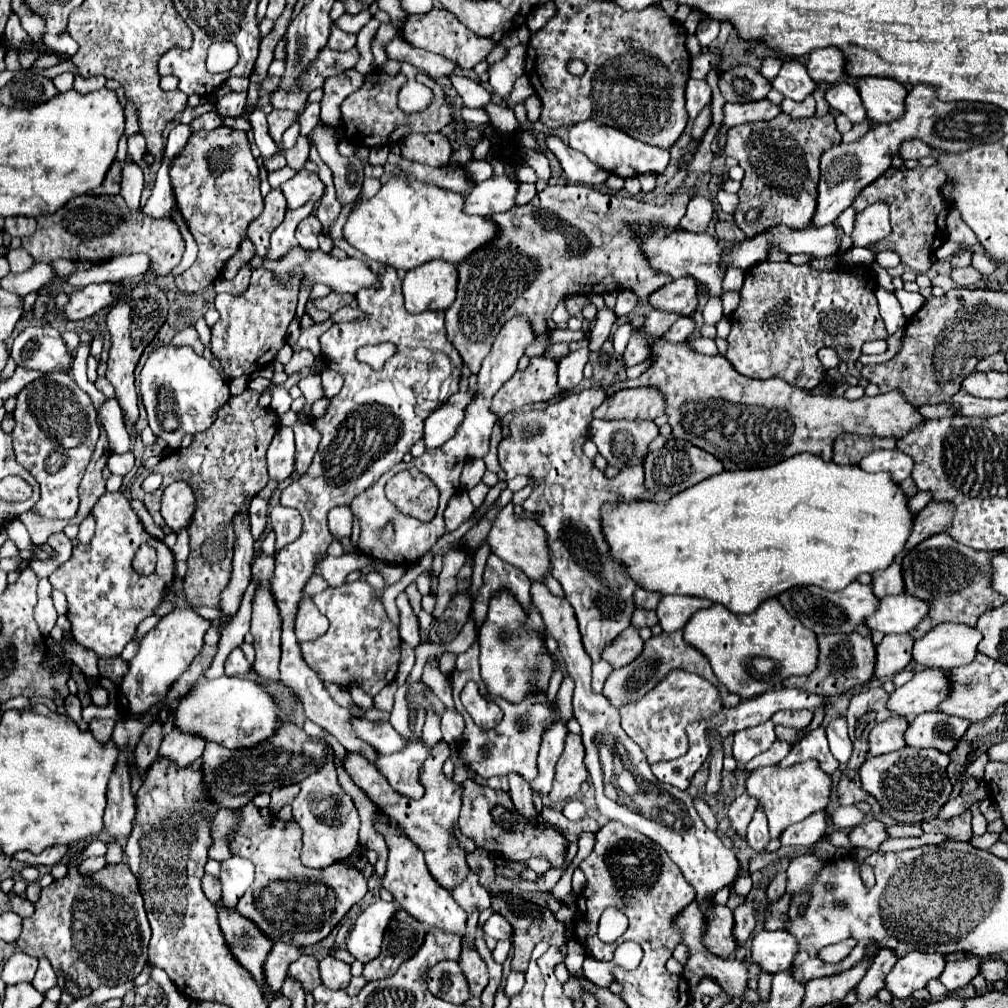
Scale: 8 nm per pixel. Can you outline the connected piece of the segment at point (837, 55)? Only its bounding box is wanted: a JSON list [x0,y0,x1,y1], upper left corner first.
[807,47,845,81]

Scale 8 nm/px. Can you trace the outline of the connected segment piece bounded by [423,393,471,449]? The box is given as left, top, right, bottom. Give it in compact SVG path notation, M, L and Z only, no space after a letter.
M455 393L449 397L447 403L437 407L437 411L433 411L433 415L429 415L429 419L425 419L423 439L427 443L427 449L441 447L441 443L445 443L447 439L451 439L455 435L457 427L461 425L463 411L465 411L465 405L469 403L469 399L471 399L469 393Z

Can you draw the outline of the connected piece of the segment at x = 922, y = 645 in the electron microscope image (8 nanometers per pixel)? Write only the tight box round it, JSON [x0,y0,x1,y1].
[913,623,981,671]

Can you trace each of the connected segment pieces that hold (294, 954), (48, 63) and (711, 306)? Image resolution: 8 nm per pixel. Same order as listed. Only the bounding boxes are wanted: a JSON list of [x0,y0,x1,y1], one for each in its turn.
[[265,943,303,991],[33,54,69,69],[703,299,723,325]]

